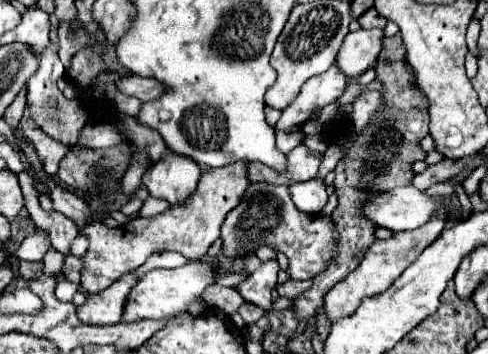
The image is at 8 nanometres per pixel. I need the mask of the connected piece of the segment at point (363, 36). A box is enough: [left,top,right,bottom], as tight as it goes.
[336,28,384,78]

